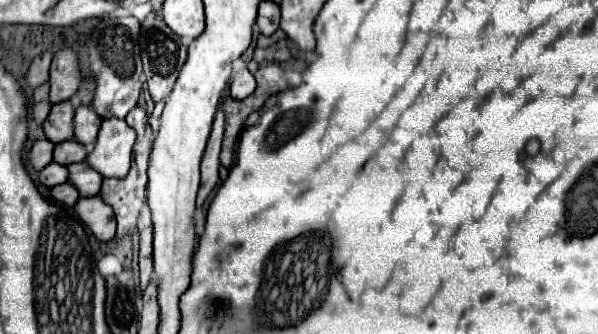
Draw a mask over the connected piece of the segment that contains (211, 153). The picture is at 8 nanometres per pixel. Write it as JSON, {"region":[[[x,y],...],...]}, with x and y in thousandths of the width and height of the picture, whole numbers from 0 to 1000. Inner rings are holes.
{"region":[[[366,323],[339,479],[336,479],[336,563],[329,581],[333,623],[339,617],[343,593],[353,581],[353,569],[363,557],[363,539],[366,539],[366,455],[370,455],[370,425],[373,425],[373,377],[376,377],[376,341]]]}

